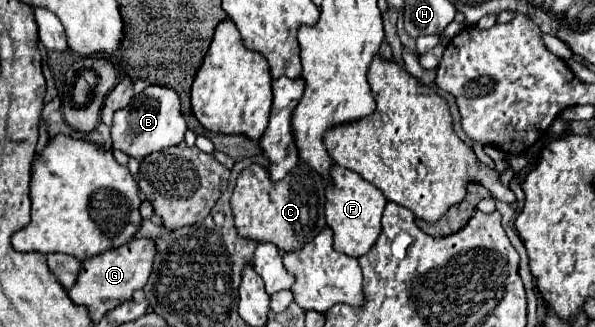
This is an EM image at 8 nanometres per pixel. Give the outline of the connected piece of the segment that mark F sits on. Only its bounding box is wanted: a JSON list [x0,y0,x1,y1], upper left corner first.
[326,165,386,257]

